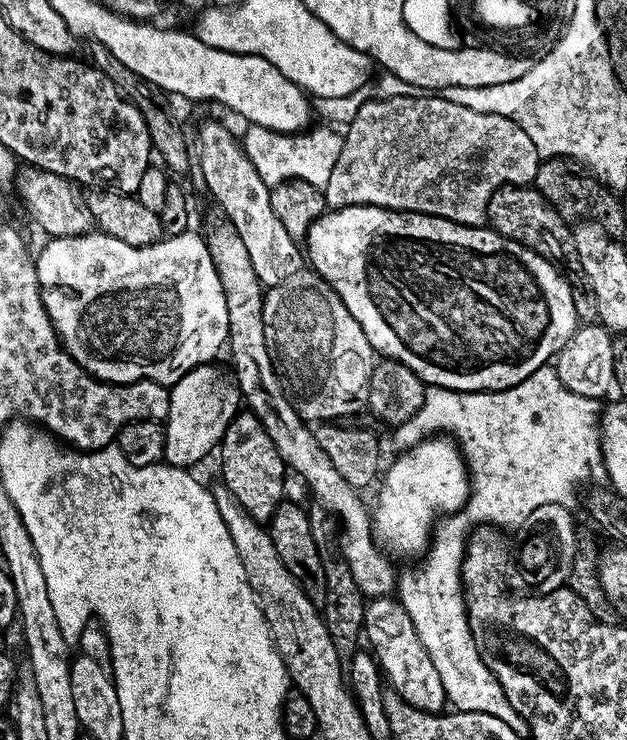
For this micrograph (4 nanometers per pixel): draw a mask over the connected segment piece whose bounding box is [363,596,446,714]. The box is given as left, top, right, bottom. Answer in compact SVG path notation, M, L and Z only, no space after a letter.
M378 596L365 603L363 635L391 691L396 692L410 706L423 712L440 714L445 711L446 701L442 680L426 652L426 647L422 646L422 642L419 641L410 615L397 599Z

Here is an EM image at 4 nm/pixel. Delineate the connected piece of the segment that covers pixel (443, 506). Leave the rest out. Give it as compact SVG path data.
M452 438L425 439L420 444L414 445L407 452L399 453L395 459L397 460L389 468L387 465L383 469L382 479L378 484L380 493L376 496L376 508L374 504L371 509L372 535L376 537L379 547L393 557L414 556L418 552L424 554L429 549L432 531L438 517L441 514L458 512L467 502L469 494L468 467L456 440Z

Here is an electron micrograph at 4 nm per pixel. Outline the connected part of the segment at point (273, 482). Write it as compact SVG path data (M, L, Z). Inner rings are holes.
M247 410L237 412L226 430L224 439L220 441L218 456L224 459L222 482L228 487L230 494L234 494L234 498L243 506L246 514L261 522L271 520L274 510L285 499L286 465L274 442L270 442L270 434L266 434L262 422L258 422L254 413Z

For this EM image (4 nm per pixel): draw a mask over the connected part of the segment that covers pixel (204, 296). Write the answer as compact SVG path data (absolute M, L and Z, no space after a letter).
M99 230L78 234L74 238L53 236L45 241L44 249L40 253L37 251L34 259L40 282L40 297L46 306L46 314L54 326L56 335L60 337L62 347L71 354L74 362L78 362L78 366L85 368L97 380L105 380L108 384L133 384L136 380L152 380L156 384L171 386L200 364L215 361L220 348L222 352L227 345L226 294L222 290L222 278L218 278L218 270L214 270L214 258L210 258L210 250L199 231L189 230L177 236L161 238L156 243L141 248L130 246L130 242L122 242L122 238L114 238Z

